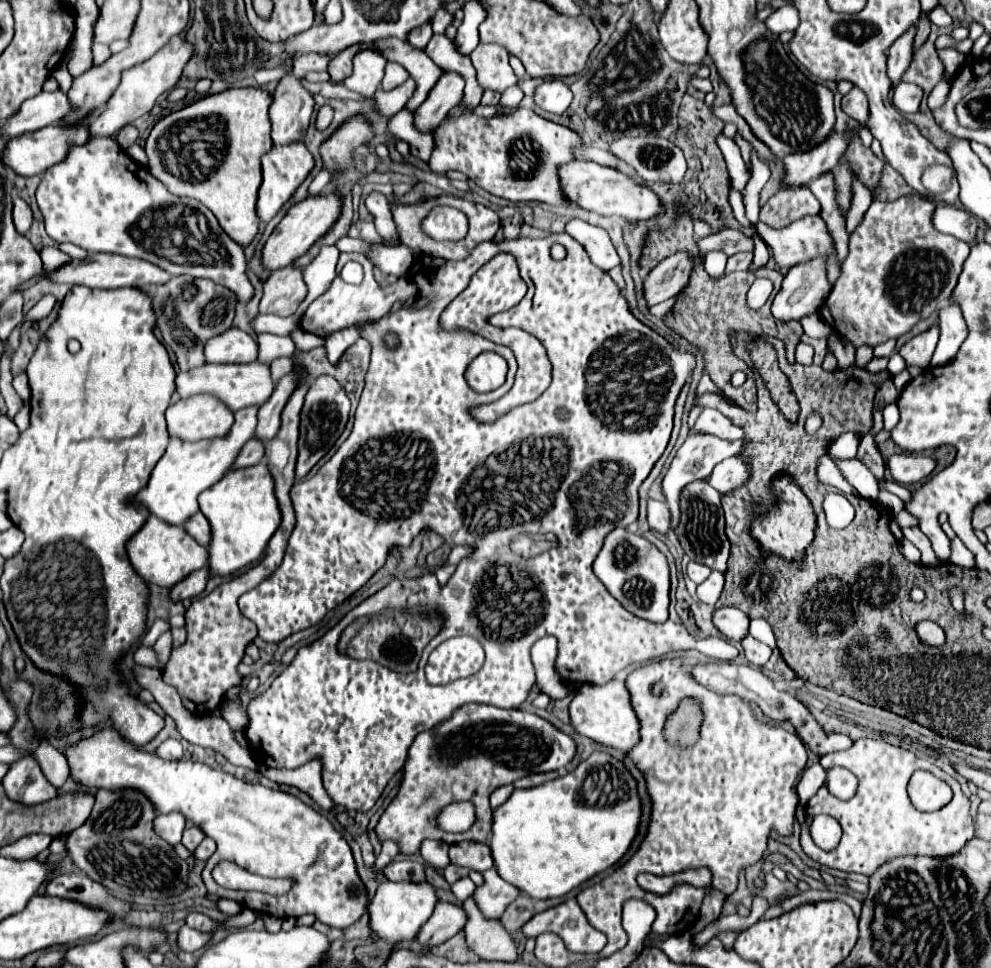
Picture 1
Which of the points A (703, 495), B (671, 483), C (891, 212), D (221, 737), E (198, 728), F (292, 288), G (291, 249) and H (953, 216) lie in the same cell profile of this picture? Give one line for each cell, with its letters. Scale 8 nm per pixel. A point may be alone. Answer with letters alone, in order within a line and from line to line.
A
B
C
D E
F
G
H

